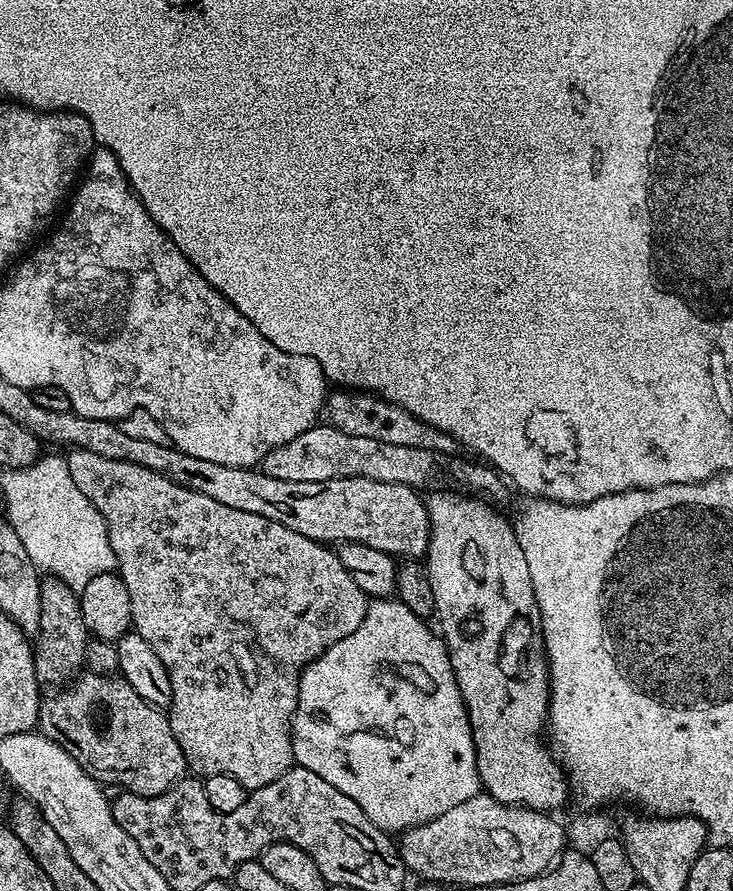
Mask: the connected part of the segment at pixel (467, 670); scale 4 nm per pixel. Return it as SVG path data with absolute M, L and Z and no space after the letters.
M433 491L427 497L428 517L430 518L430 538L426 553L426 571L430 578L430 590L434 590L435 619L440 619L439 635L448 646L448 656L452 660L454 678L458 682L458 690L464 699L464 707L468 710L468 721L472 727L473 744L476 747L476 773L480 776L480 787L487 795L503 804L519 804L522 808L532 808L536 812L551 813L552 808L560 808L570 800L568 777L558 763L557 757L550 751L549 745L540 735L545 735L548 723L548 698L550 681L548 678L548 653L544 650L544 635L540 633L540 611L534 598L534 582L530 582L530 566L526 566L526 554L516 537L516 529L511 519L500 513L495 507L486 506L483 499L471 494L461 495L456 492Z

